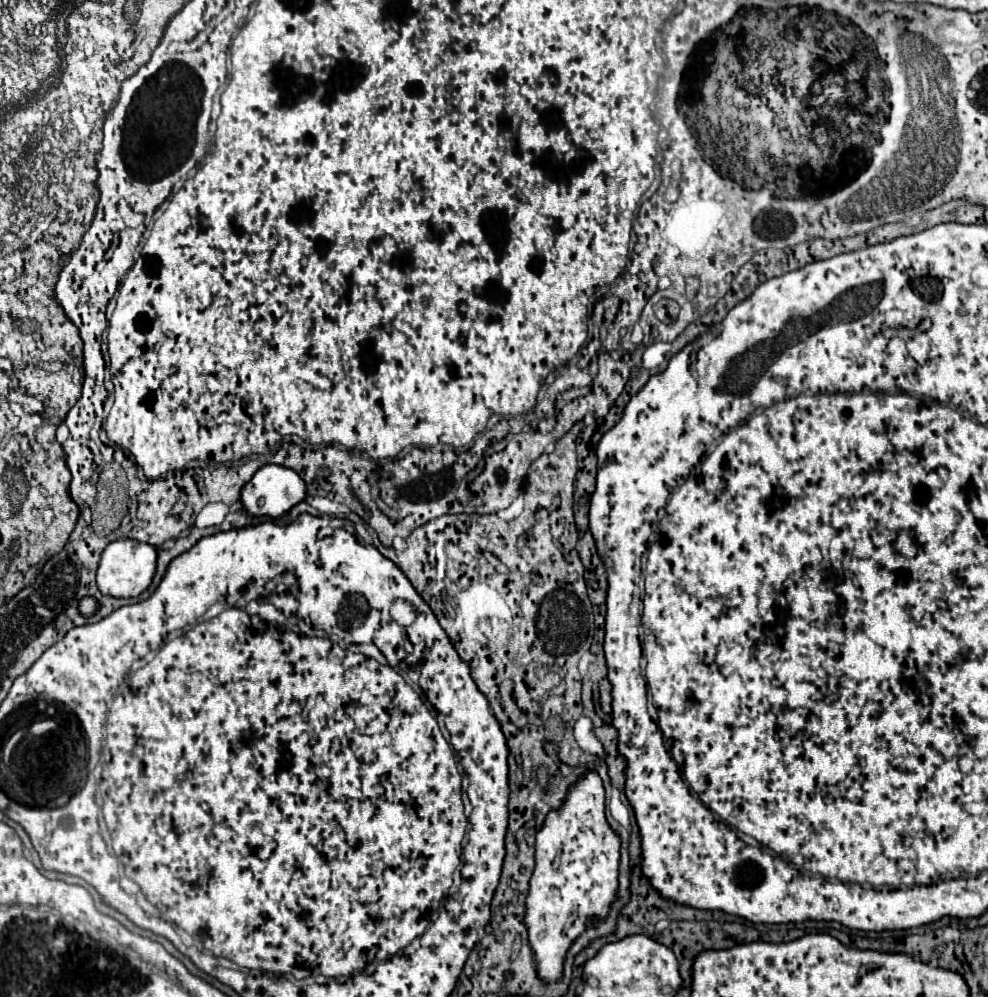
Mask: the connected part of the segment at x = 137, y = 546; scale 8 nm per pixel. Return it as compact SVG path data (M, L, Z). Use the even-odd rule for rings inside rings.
M116 540L106 546L100 558L96 582L98 590L112 598L136 598L140 596L152 582L156 572L156 550L150 544L142 544L138 540Z

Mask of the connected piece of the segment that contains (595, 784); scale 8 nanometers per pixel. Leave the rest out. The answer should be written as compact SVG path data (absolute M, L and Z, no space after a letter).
M596 772L586 774L578 784L570 788L570 794L560 810L550 812L542 830L536 834L536 868L530 880L530 892L526 898L526 924L530 946L538 962L538 976L544 980L558 980L562 976L564 954L570 942L586 928L594 918L608 914L610 902L618 890L618 862L620 862L620 838L608 826L604 818L604 788Z

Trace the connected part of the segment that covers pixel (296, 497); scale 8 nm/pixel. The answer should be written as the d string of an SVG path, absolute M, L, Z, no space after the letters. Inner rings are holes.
M262 466L242 490L242 506L252 516L280 518L306 500L306 482L290 468Z

